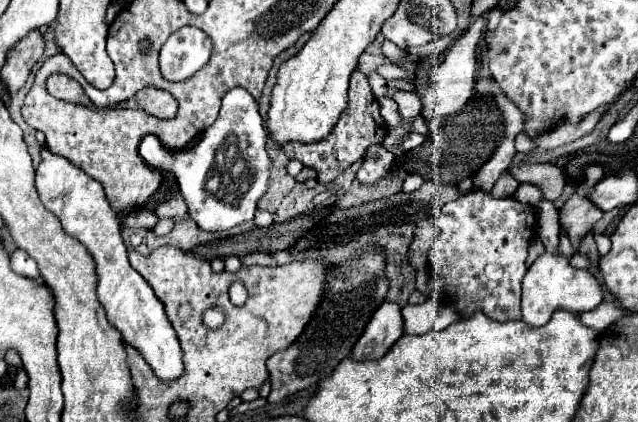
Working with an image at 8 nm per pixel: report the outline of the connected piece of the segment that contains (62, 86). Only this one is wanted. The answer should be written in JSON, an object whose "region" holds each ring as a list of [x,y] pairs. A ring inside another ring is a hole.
{"region":[[[50,75],[46,79],[46,91],[50,95],[54,95],[56,99],[78,103],[78,105],[86,105],[86,107],[94,107],[94,103],[86,97],[84,89],[68,75]]]}

